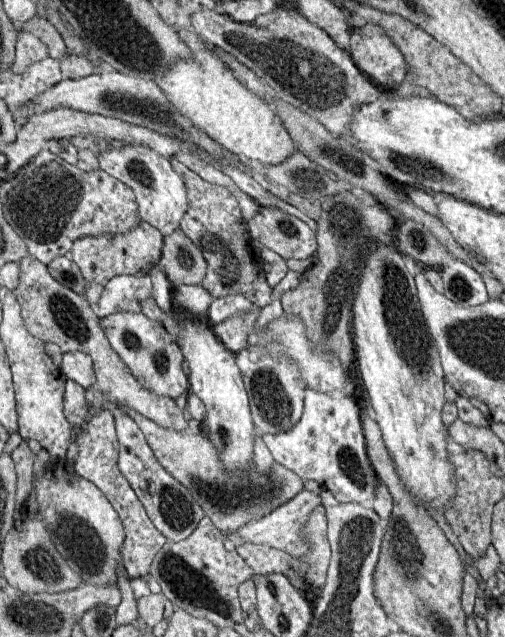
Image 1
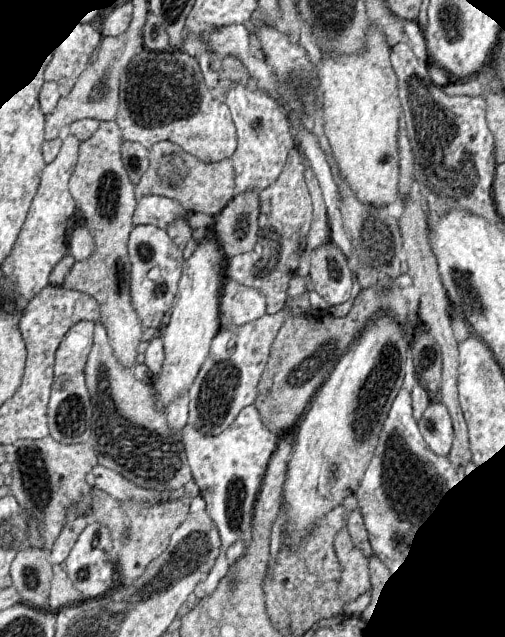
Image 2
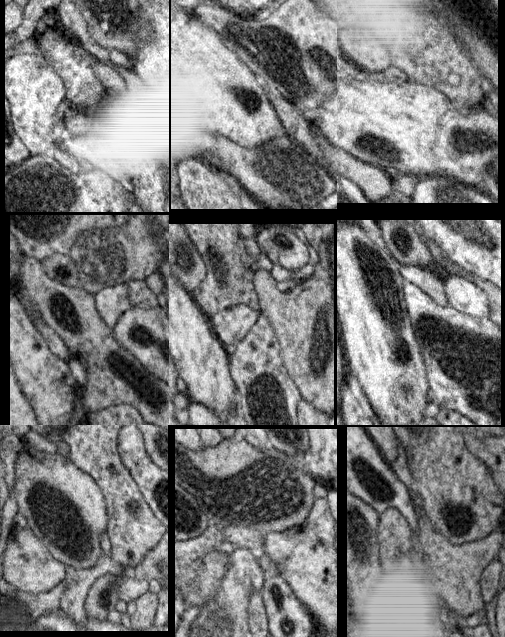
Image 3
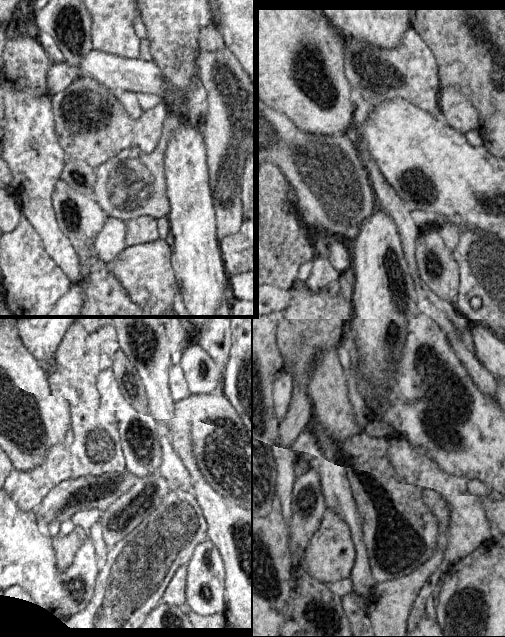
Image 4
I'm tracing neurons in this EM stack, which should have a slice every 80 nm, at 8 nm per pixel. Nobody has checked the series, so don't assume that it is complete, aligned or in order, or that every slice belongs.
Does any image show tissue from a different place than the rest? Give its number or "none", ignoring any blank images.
none

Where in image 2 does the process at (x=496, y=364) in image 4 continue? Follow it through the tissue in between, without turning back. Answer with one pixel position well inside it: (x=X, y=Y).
(x=435, y=424)

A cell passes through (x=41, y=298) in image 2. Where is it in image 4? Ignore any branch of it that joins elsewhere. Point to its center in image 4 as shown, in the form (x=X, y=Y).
(x=96, y=450)

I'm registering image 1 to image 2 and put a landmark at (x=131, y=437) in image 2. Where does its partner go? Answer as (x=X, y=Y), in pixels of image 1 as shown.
(x=233, y=487)

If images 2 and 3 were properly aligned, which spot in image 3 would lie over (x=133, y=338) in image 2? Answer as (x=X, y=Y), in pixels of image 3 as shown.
(x=169, y=420)

